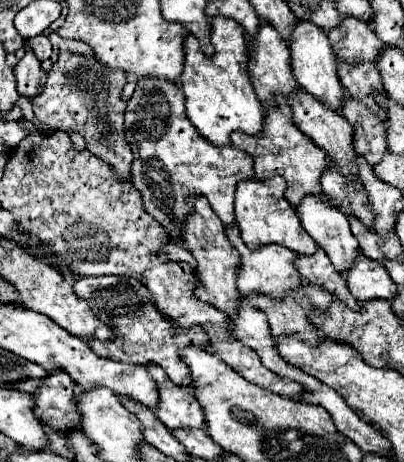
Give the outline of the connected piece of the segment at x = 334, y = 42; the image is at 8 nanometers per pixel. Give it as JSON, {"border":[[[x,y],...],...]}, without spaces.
{"border":[[[343,18],[343,22],[327,32],[333,52],[341,62],[373,62],[377,50],[385,46],[373,28],[357,18]]]}

